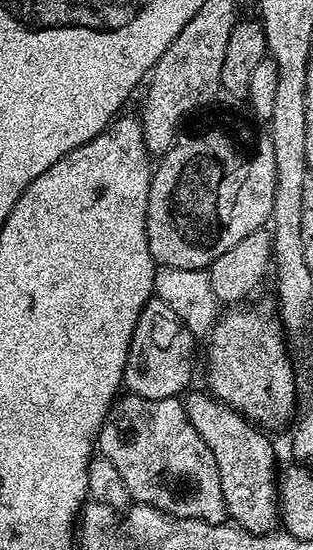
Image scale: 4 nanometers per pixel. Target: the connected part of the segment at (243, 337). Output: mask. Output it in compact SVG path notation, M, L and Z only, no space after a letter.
M231 307L226 310L220 316L219 320L216 321L213 328L211 328L209 334L209 342L211 341L211 346L207 349L207 385L206 388L209 390L211 396L216 397L218 401L224 401L226 405L231 406L231 408L236 409L237 412L242 413L248 421L254 423L256 426L262 427L264 430L272 431L271 429L279 429L284 425L284 427L290 426L292 424L293 418L297 413L297 369L292 363L291 357L287 353L283 353L283 341L285 342L284 334L281 332L281 325L274 316L272 318L265 310L259 309L243 309L247 307Z

